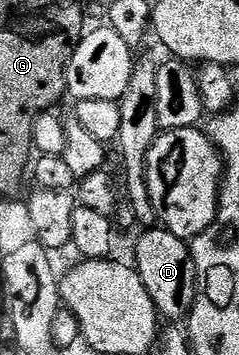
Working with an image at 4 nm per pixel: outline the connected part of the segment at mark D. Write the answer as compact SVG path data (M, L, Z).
M151 227L139 239L135 247L134 266L148 294L155 303L158 314L169 323L184 322L194 307L197 297L197 265L192 250L178 236L163 227Z

